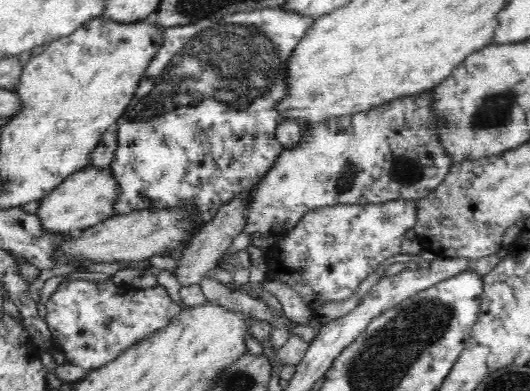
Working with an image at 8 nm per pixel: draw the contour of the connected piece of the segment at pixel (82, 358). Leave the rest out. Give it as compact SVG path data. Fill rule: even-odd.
M67 278L45 307L45 322L54 344L65 353L68 363L80 367L83 375L103 368L146 339L154 339L154 335L166 329L183 309L159 284L142 289L133 284L120 287L112 279L101 283L82 278Z

